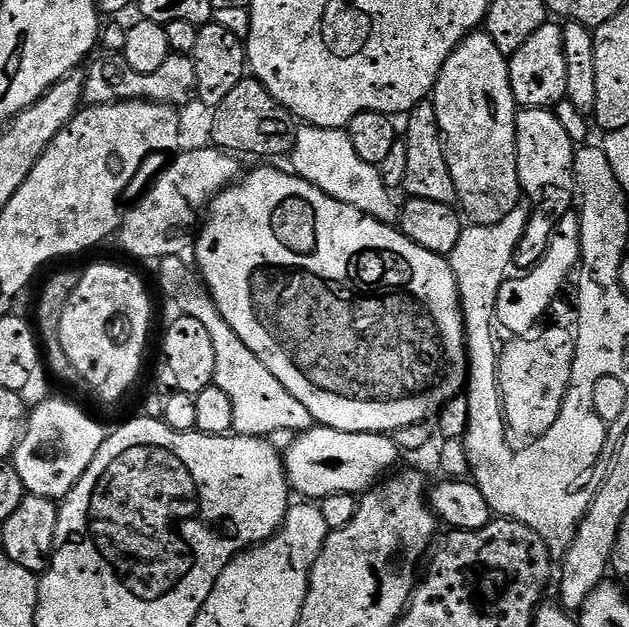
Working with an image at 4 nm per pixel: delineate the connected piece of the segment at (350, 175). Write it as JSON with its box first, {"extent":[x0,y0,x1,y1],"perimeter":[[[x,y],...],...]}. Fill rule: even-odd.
{"extent":[290,125,394,223],"perimeter":[[[301,125],[294,134],[292,144],[292,152],[290,161],[292,161],[291,169],[297,178],[304,178],[311,186],[315,186],[321,193],[332,198],[335,202],[341,202],[347,206],[352,206],[356,210],[360,210],[363,214],[369,214],[372,218],[377,218],[379,222],[391,223],[394,218],[394,206],[392,210],[393,195],[382,184],[382,176],[377,167],[366,164],[358,156],[358,152],[354,152],[354,144],[350,144],[347,129],[342,130],[322,130],[317,126]]]}

